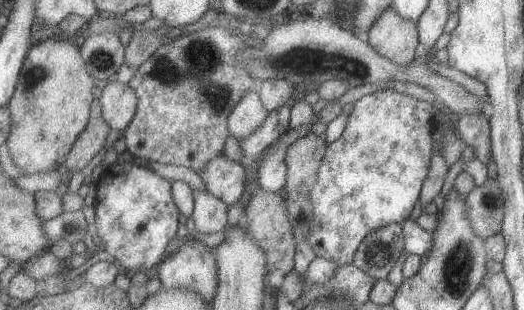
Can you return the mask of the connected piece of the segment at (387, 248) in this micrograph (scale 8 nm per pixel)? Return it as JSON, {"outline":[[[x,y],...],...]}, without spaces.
{"outline":[[[389,224],[369,232],[354,254],[354,264],[375,280],[387,279],[387,275],[401,254],[404,253],[405,234],[402,224]]]}

